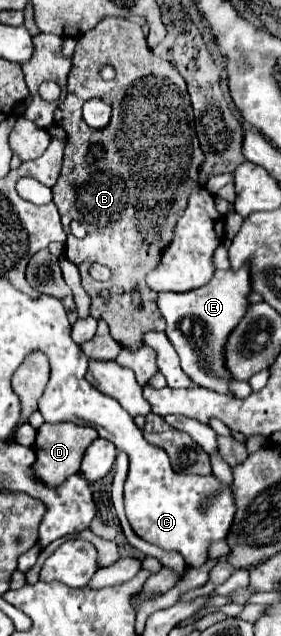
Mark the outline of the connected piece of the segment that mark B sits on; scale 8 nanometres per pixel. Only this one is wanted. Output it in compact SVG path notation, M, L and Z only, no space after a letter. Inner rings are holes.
M111 17L111 19L101 21L95 29L87 31L83 37L79 37L75 55L73 55L73 69L67 79L67 89L69 89L67 99L55 111L55 123L65 127L65 131L67 131L67 145L65 145L63 169L61 169L61 175L65 175L67 181L65 181L65 185L55 183L51 187L53 203L59 207L63 229L67 233L65 257L71 263L75 263L81 271L83 289L91 297L91 317L103 319L109 325L113 339L123 349L141 349L145 345L143 343L145 333L165 331L165 321L157 307L157 293L147 287L145 275L151 269L159 267L159 257L173 237L173 229L187 207L187 199L189 199L191 191L199 185L199 167L203 163L203 151L199 147L199 139L195 133L193 107L189 101L187 85L185 85L185 79L179 75L179 71L171 63L167 63L151 53L151 49L147 47L145 35L137 23L133 23L129 19L113 19ZM105 63L111 63L117 71L113 81L103 81L99 77L99 69ZM91 97L107 99L109 105L113 107L111 121L103 129L89 127L81 117L81 107ZM95 143L103 145L105 159L89 163L87 151ZM73 219L79 221L81 225L85 225L85 229L87 229L85 239L77 239L71 235L69 223ZM91 263L107 265L113 273L111 281L101 283L101 281L91 279L91 275L89 275ZM133 287L137 287L141 291L141 297L143 297L141 309L135 309L131 303ZM101 289L109 289L111 297L107 301L99 297Z

